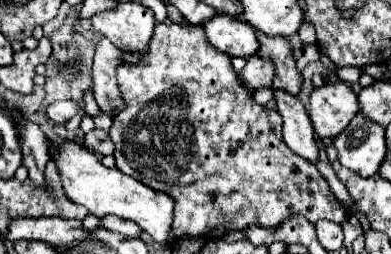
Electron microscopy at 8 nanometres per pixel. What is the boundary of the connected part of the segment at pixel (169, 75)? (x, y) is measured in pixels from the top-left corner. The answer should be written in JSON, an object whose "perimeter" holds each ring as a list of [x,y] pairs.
{"perimeter":[[[171,20],[161,22],[155,26],[153,38],[149,42],[149,50],[141,56],[139,64],[119,64],[117,66],[117,82],[119,82],[119,90],[121,90],[121,98],[125,102],[125,108],[113,116],[113,126],[109,128],[109,136],[115,144],[115,160],[117,160],[117,168],[121,172],[125,172],[127,176],[147,184],[153,190],[165,192],[169,196],[175,198],[177,202],[177,210],[175,210],[175,220],[173,220],[173,232],[177,238],[185,238],[185,236],[195,236],[195,238],[221,238],[231,230],[245,230],[249,226],[261,226],[261,228],[271,228],[275,230],[281,222],[293,218],[293,216],[303,216],[307,218],[311,224],[315,224],[317,220],[325,218],[331,222],[341,224],[347,214],[345,208],[331,196],[329,184],[325,182],[325,178],[319,174],[319,170],[309,162],[303,160],[299,154],[295,154],[291,148],[287,148],[283,134],[281,134],[281,116],[277,110],[265,110],[263,106],[257,106],[251,102],[251,94],[243,92],[243,86],[239,84],[237,72],[233,72],[231,68],[231,58],[223,52],[219,52],[217,48],[213,48],[207,38],[205,32],[201,30],[201,26],[191,26],[191,28],[183,28],[179,24],[173,24]]]}

